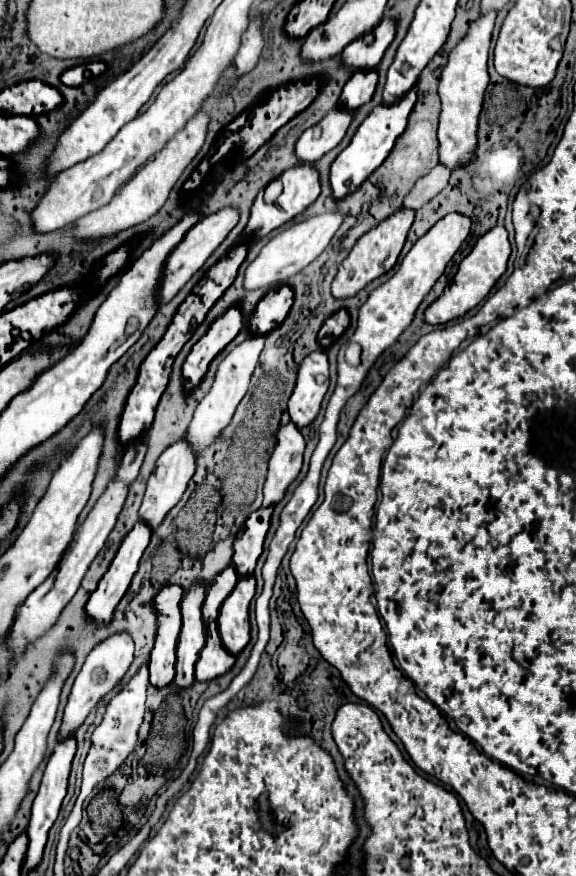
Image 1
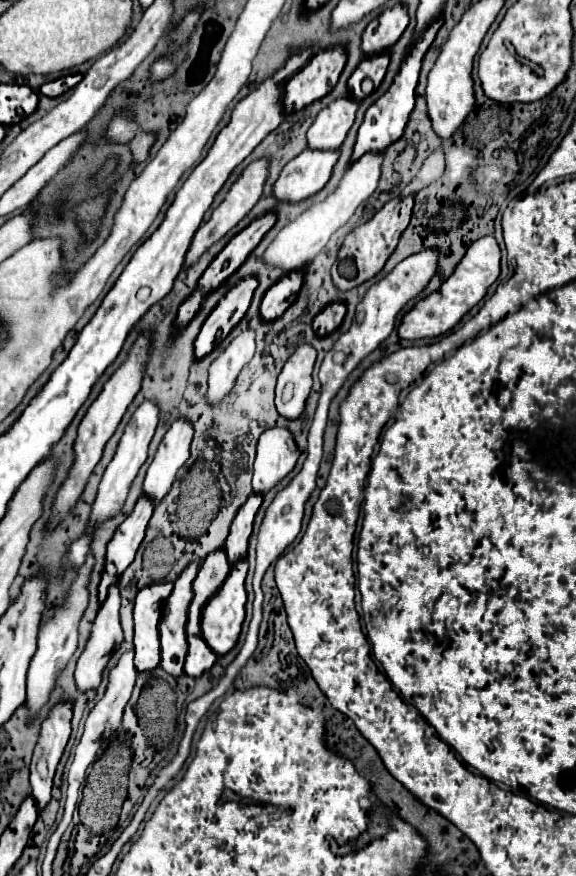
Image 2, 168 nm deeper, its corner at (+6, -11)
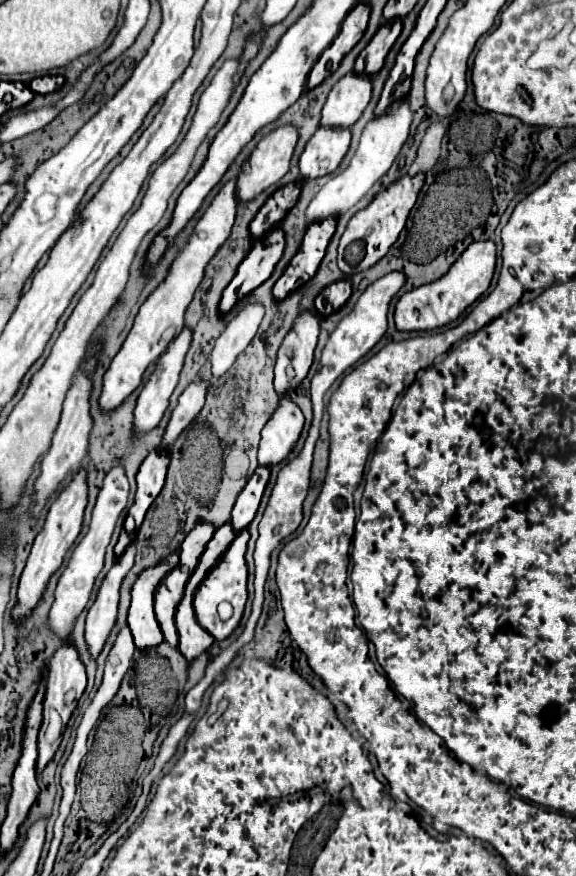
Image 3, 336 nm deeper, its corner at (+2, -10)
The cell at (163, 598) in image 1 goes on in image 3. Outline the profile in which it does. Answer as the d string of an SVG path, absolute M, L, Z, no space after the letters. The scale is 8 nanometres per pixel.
M173 553L167 557L165 563L143 571L131 591L131 607L129 607L129 629L133 633L135 645L139 651L145 651L149 647L157 647L157 643L163 643L161 629L157 627L155 611L153 611L153 591L157 591L161 579L169 575L169 571L177 565L179 555Z

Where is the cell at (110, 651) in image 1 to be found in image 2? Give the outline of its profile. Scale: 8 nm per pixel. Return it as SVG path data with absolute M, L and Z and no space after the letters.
M111 584L107 590L107 598L101 604L91 626L91 634L87 638L89 644L77 660L75 680L79 690L95 690L101 684L101 672L107 666L113 648L123 642L123 630L119 624L119 602L119 588L117 584Z

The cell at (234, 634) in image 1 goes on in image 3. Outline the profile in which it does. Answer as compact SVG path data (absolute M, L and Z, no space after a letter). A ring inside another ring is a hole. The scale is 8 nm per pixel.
M241 531L237 533L237 537L233 539L233 543L229 545L227 553L221 557L221 561L217 563L217 567L213 567L209 571L209 575L205 577L205 581L199 585L199 589L195 591L195 599L193 599L193 607L195 607L195 615L199 625L209 631L217 641L227 639L239 625L241 617L243 617L243 609L247 603L247 561L245 561L245 551L247 551L247 541L249 541L249 531ZM229 601L233 605L233 615L229 621L221 621L219 613L217 613L217 605Z

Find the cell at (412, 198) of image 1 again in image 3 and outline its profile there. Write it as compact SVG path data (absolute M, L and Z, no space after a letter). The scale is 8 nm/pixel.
M435 123L435 125L431 125L427 129L427 133L425 133L425 137L421 141L417 159L413 161L413 165L409 169L409 175L427 173L427 171L431 171L437 165L439 153L441 153L441 141L443 141L445 133L447 133L447 129L441 123Z

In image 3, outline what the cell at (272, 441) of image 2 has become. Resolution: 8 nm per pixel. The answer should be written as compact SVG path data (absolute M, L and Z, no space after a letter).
M281 397L279 409L267 421L261 431L259 443L259 465L273 467L289 457L293 447L297 445L303 429L303 413L289 399Z

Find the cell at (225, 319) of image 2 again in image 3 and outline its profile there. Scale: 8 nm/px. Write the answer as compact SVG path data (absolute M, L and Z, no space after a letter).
M273 229L261 241L255 241L249 255L237 269L237 275L225 287L223 299L219 303L221 315L227 315L239 301L243 301L249 293L253 293L263 281L267 281L283 255L285 239L281 229Z

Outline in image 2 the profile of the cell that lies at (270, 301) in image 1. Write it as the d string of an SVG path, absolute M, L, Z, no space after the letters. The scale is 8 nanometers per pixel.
M303 270L287 272L277 284L273 284L265 292L263 302L261 302L261 318L263 320L279 318L293 304L293 300L297 298L297 294L303 286L303 276L305 276Z

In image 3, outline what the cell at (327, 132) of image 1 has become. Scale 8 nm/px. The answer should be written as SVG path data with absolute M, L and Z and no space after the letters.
M349 73L337 83L323 107L321 125L333 129L349 129L365 111L371 99L371 79Z

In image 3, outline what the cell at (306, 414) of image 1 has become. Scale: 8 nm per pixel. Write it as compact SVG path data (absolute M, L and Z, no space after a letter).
M301 313L283 339L275 365L275 391L279 395L289 395L307 377L317 347L319 321L315 313Z

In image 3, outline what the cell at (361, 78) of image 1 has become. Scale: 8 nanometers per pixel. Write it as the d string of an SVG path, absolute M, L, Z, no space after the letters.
M395 21L395 23L379 27L379 31L371 39L371 43L357 57L353 73L369 75L369 77L377 75L383 69L385 59L387 59L391 47L393 47L393 43L397 41L399 35L401 35L401 21Z

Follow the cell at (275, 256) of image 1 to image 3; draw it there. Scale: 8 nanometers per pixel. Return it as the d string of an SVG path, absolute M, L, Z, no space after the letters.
M399 101L393 103L389 113L385 117L379 119L371 119L367 123L367 127L363 129L361 135L361 143L359 149L355 153L355 157L351 159L349 167L341 173L337 173L335 177L331 177L321 191L313 197L313 201L309 203L307 211L305 211L305 219L307 225L309 223L317 223L321 219L331 219L331 217L339 217L343 215L347 209L351 209L357 201L363 199L363 195L389 171L389 167L393 165L397 153L401 151L403 143L409 137L409 125L411 125L411 111L409 111L409 103L407 101Z

